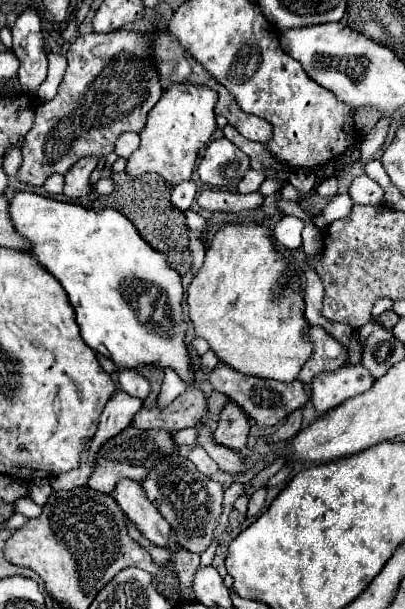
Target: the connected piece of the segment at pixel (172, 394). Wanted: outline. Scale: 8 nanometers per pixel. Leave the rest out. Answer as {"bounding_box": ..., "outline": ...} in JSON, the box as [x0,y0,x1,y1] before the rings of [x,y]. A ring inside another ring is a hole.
{"bounding_box":[157,369,187,407],"outline":[[[167,369],[165,371],[165,379],[161,385],[161,391],[157,395],[157,405],[159,407],[167,407],[177,395],[181,395],[187,389],[187,385],[179,379],[179,375],[175,375],[175,371]]]}

